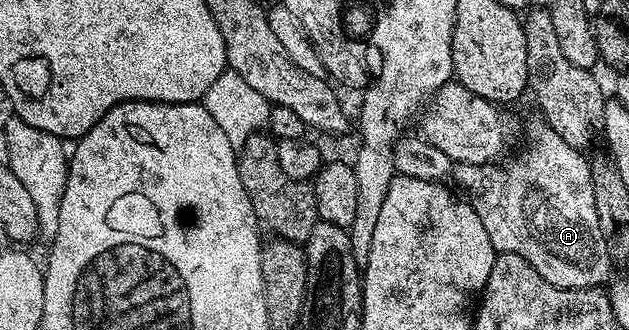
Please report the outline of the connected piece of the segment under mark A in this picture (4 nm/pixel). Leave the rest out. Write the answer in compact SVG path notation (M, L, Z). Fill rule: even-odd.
M536 121L527 131L527 148L516 159L509 160L510 158L508 158L506 160L506 163L508 162L507 167L502 167L504 164L499 161L482 163L481 165L456 163L453 167L453 180L455 179L456 183L454 183L454 186L460 192L467 191L463 193L469 200L471 208L477 213L477 217L481 217L481 225L485 225L485 233L489 233L489 241L493 241L496 252L517 253L517 257L525 257L525 261L529 261L529 265L533 265L533 269L537 269L537 273L541 273L541 277L545 277L545 281L549 281L549 285L557 285L561 289L602 288L612 278L611 267L613 268L613 260L607 253L607 246L601 233L601 221L597 221L597 204L593 202L591 163L583 155L586 154L580 148L565 145L565 141L561 141L561 137L557 137L557 133L553 133L553 129L548 127L546 123Z

